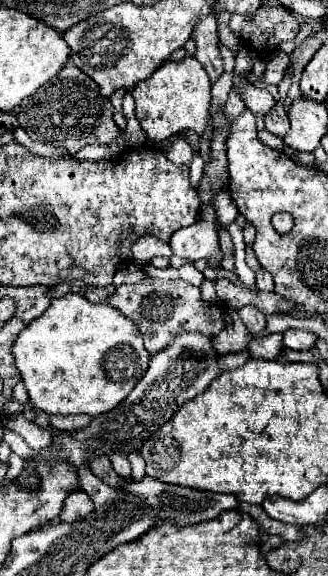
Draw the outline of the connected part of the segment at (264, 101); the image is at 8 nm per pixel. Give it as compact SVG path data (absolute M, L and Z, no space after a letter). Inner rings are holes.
M234 74L234 85L242 89L242 99L247 109L254 114L267 114L276 104L272 95L266 90L254 87L243 76Z

